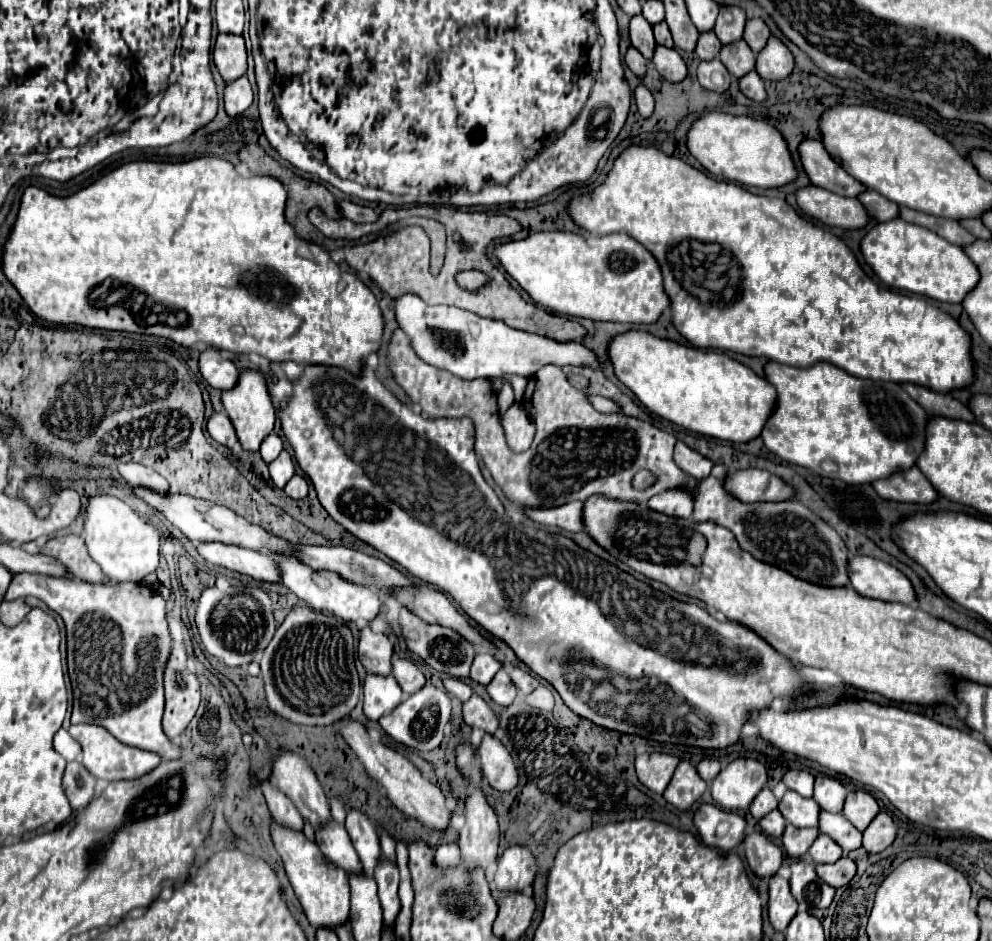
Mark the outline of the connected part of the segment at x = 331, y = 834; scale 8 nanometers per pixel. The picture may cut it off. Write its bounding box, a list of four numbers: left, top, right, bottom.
[316,820,362,874]

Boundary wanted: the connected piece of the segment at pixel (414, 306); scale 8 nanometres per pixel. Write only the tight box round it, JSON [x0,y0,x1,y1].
[394,294,598,378]

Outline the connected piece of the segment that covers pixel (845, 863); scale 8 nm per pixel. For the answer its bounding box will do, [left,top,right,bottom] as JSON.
[816,856,856,888]

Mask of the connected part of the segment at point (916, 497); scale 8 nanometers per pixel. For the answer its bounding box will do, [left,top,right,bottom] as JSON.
[872,466,938,504]

